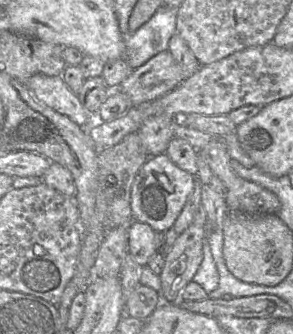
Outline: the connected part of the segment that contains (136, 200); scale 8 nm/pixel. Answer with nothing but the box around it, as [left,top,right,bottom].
[131,152,196,232]

